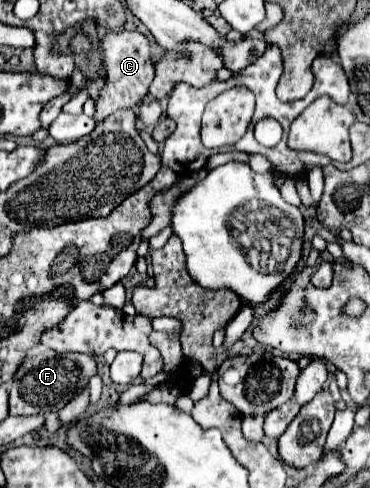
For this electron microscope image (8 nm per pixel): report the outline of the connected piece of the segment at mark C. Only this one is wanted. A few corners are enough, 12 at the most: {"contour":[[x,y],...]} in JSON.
{"contour":[[111,32],[95,120],[137,106],[155,74],[139,32]]}

